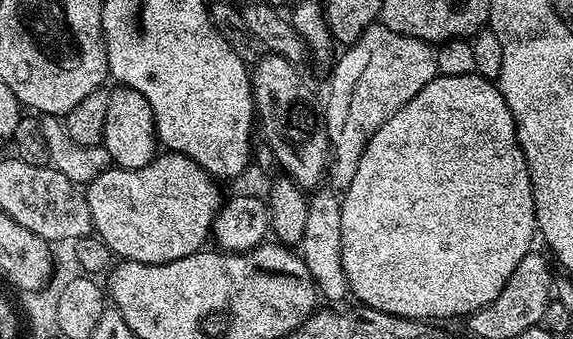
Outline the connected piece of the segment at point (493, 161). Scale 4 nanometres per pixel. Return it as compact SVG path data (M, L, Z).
M469 73L469 74L468 74L468 75L456 75L456 76L455 76L455 77L444 77L444 76L441 76L441 75L439 75L439 76L437 76L437 77L434 77L434 78L433 78L433 79L432 79L432 83L428 83L428 84L427 84L427 85L425 85L425 87L424 87L424 88L422 88L422 90L421 90L421 91L420 91L420 92L419 92L419 93L417 93L417 94L416 94L416 95L412 95L412 99L408 99L408 103L404 103L404 107L400 107L400 111L396 111L396 115L392 115L392 119L388 119L388 123L384 123L384 127L380 127L380 131L376 131L376 135L372 135L372 139L368 139L368 147L364 147L364 155L360 155L360 167L356 167L356 176L355 176L355 177L354 177L354 178L352 178L352 183L348 183L348 187L347 187L347 188L346 188L346 189L345 189L345 191L344 191L344 192L343 192L343 193L342 193L342 194L341 194L341 197L340 197L340 200L341 200L341 204L342 204L342 210L341 210L341 211L340 211L340 259L341 259L341 260L342 260L342 263L343 263L343 271L344 271L344 275L345 275L345 276L346 276L346 277L347 277L347 287L348 287L348 289L349 289L349 292L350 292L350 293L351 293L351 294L352 294L352 297L353 297L353 299L354 299L354 297L355 297L355 299L356 299L356 300L358 300L358 301L355 301L355 302L358 302L358 303L361 303L361 304L362 304L362 305L363 305L363 306L365 306L365 308L367 308L367 309L375 309L375 310L376 310L376 311L384 311L384 312L385 312L385 313L387 313L387 314L388 314L388 315L392 315L392 316L393 316L393 317L409 317L409 318L410 318L410 320L411 320L411 321L425 321L425 322L429 322L429 321L430 321L430 320L431 320L431 319L438 319L438 318L434 318L434 317L462 317L462 319L466 319L466 318L469 318L469 316L470 316L470 314L471 314L471 313L475 313L475 311L476 311L476 310L478 310L478 309L483 309L483 307L484 307L484 306L486 306L486 305L487 305L487 304L488 304L488 303L492 303L492 299L496 299L496 295L500 295L500 291L504 291L504 283L508 283L508 275L512 275L512 271L516 271L516 263L520 263L520 259L524 259L524 255L525 255L525 254L526 254L526 253L528 253L528 252L531 252L531 249L532 249L532 246L533 246L533 245L530 245L530 244L532 244L532 243L533 243L533 241L534 241L534 237L535 237L535 241L536 241L536 226L537 226L537 223L538 223L538 220L537 220L537 219L536 219L536 215L535 215L535 214L534 214L534 196L533 196L533 195L532 195L532 183L531 183L531 182L530 182L530 172L529 172L529 171L528 171L528 163L527 163L527 162L526 162L526 160L525 160L525 159L524 159L524 155L523 155L523 154L522 154L522 149L521 149L521 148L520 148L520 147L519 147L519 146L518 146L518 135L517 135L517 133L515 133L515 131L514 131L514 116L513 116L513 115L512 115L512 111L508 111L508 103L504 103L504 95L503 95L503 94L502 94L502 92L501 92L501 91L500 91L500 90L498 90L498 87L497 87L497 84L495 84L495 82L493 82L493 81L485 81L485 80L484 80L484 79L483 79L483 78L482 78L482 77L479 77L479 76L477 76L477 75L475 75L475 74L474 74L474 73Z

